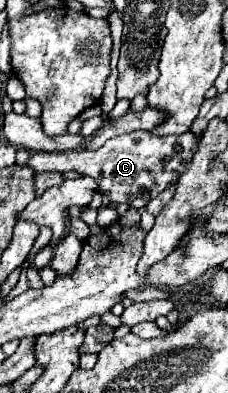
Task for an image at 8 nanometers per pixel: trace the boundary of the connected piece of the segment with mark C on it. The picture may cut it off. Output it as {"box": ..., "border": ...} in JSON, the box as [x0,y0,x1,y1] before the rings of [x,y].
{"box":[26,132,196,208],"border":[[[130,132],[124,136],[110,138],[96,152],[74,150],[74,152],[36,152],[28,158],[26,166],[34,172],[60,172],[66,174],[70,170],[92,176],[100,180],[100,192],[114,202],[124,202],[130,208],[144,208],[152,198],[156,198],[164,188],[176,184],[176,180],[188,168],[194,152],[196,152],[196,136],[192,132],[184,132],[180,136],[154,136],[152,132]]]}

